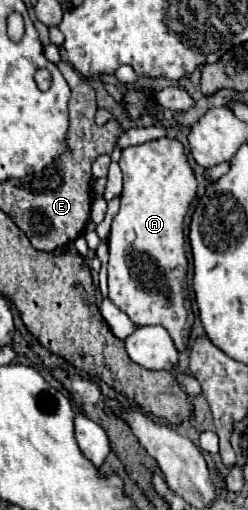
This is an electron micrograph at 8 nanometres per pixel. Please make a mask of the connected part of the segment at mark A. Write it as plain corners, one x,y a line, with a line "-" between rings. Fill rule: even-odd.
171,138
151,140
125,148
119,160
123,170
121,208
111,224
109,244
109,298
135,326
161,324
171,334
175,348
185,350
193,316
185,306
187,258
183,220
195,198
197,180
181,142

